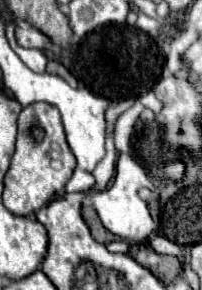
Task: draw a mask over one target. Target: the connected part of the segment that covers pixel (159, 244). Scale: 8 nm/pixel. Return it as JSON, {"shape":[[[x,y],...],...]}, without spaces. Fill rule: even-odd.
{"shape":[[[157,235],[155,238],[150,240],[150,246],[159,254],[174,255],[178,257],[181,264],[184,265],[185,258],[180,246],[175,244],[174,242],[171,242],[164,236]]]}

